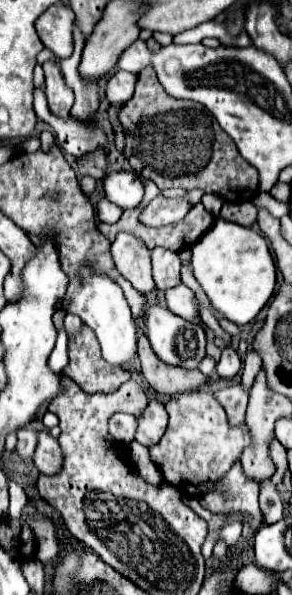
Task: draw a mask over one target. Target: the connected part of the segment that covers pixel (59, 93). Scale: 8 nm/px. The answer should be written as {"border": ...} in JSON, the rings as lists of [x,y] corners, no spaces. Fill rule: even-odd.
{"border":[[[45,62],[43,70],[45,70],[45,96],[49,110],[51,114],[67,118],[73,106],[73,92],[65,86],[61,70],[55,62]]]}

